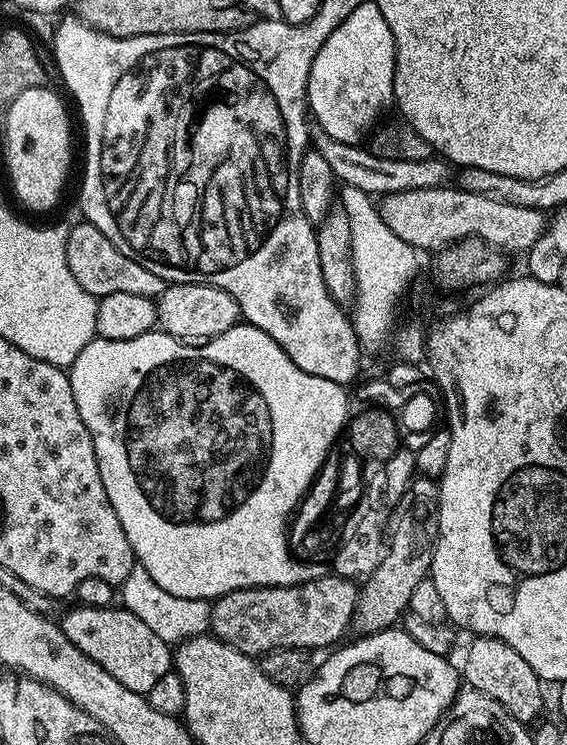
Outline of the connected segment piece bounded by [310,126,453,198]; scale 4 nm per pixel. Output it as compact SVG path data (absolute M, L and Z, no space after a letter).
M318 126L311 129L310 140L315 151L320 152L322 158L326 158L333 177L341 185L349 184L376 198L383 198L389 196L391 192L401 192L402 190L443 188L451 181L448 179L451 178L453 169L450 167L449 161L443 158L429 158L418 162L406 162L398 158L378 158L367 147L343 144L330 138L330 134L326 134L326 130L322 130Z

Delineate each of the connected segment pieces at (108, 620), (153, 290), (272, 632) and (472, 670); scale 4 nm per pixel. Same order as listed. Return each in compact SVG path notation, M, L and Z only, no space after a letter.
M75 606L64 617L59 617L60 629L70 638L86 658L94 658L110 678L118 678L126 690L134 690L141 694L151 693L153 686L167 672L173 671L174 652L170 644L158 638L145 622L136 618L123 606L106 608L85 608Z
M87 222L71 225L68 241L66 242L66 262L70 262L70 274L78 281L78 286L86 290L91 296L102 297L110 294L142 294L143 296L161 296L165 290L166 282L146 270L146 266L138 266L134 258L126 258L98 226Z
M321 574L314 580L289 588L274 586L234 590L211 605L210 632L216 639L234 646L234 650L253 658L279 648L328 650L344 631L347 633L351 629L357 599L357 585L335 574Z
M476 636L473 641L464 656L464 668L462 664L462 676L467 687L494 698L494 702L501 704L514 719L525 726L531 725L544 708L544 692L540 689L540 677L530 670L530 662L497 636Z

